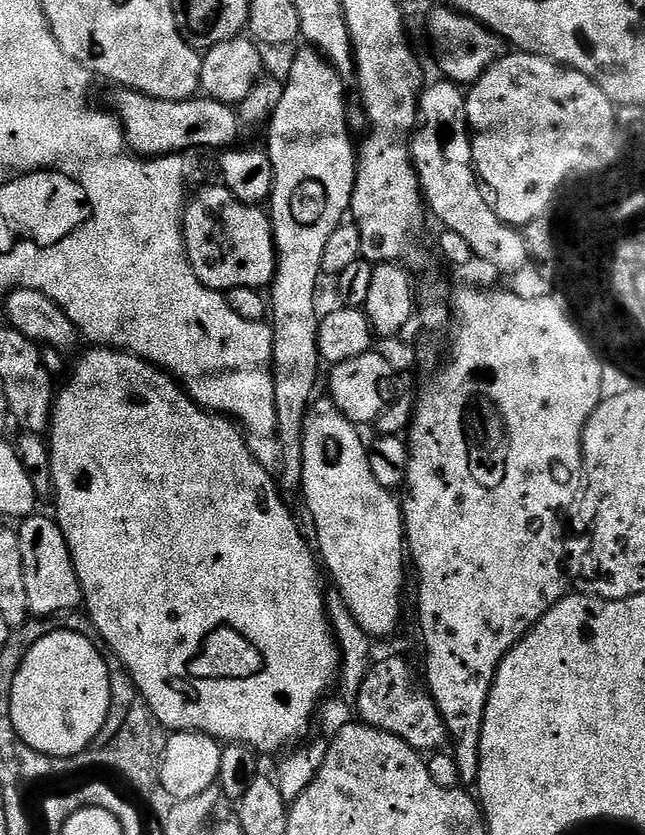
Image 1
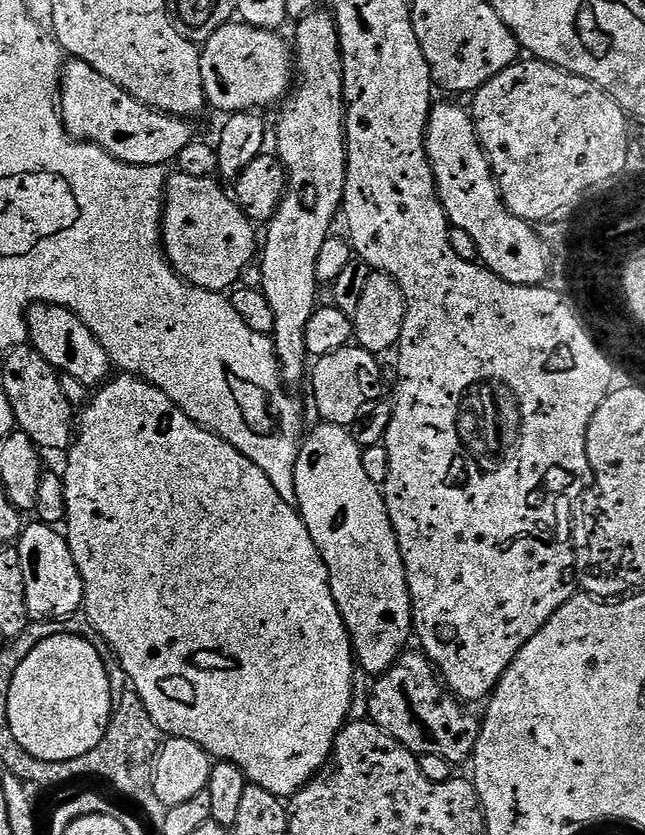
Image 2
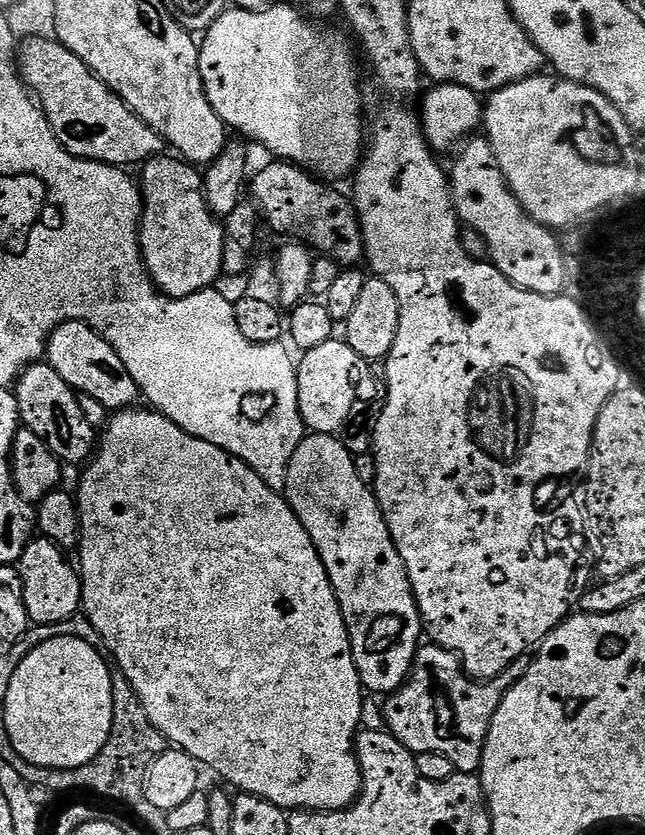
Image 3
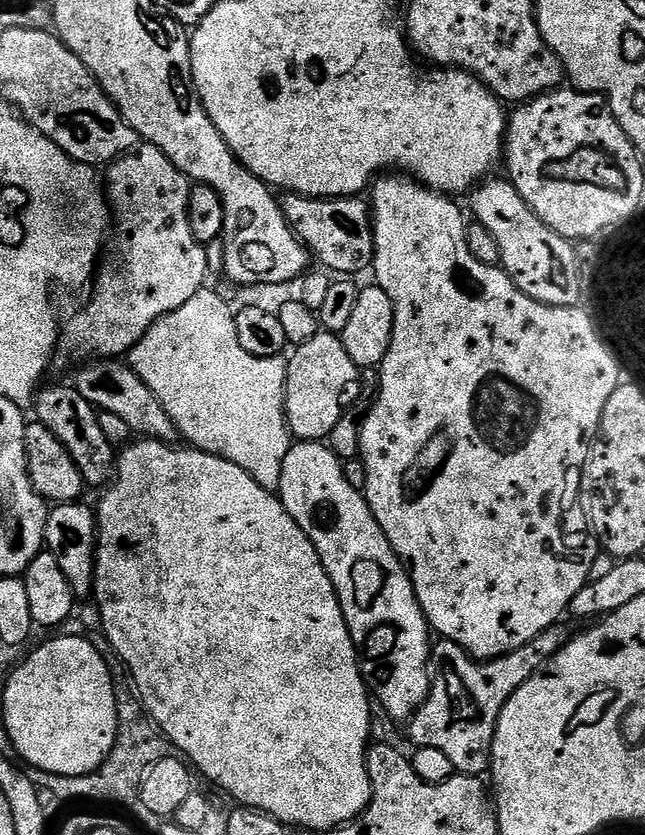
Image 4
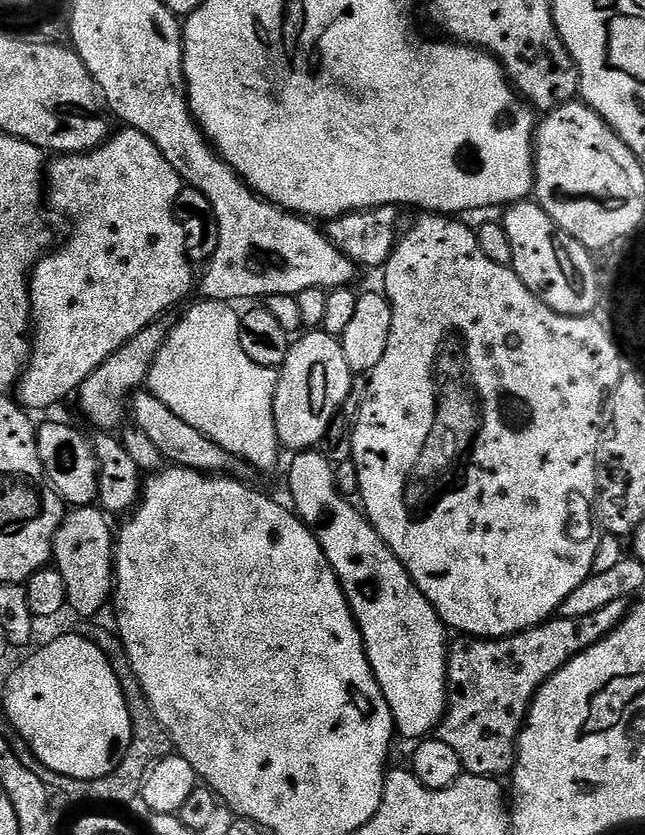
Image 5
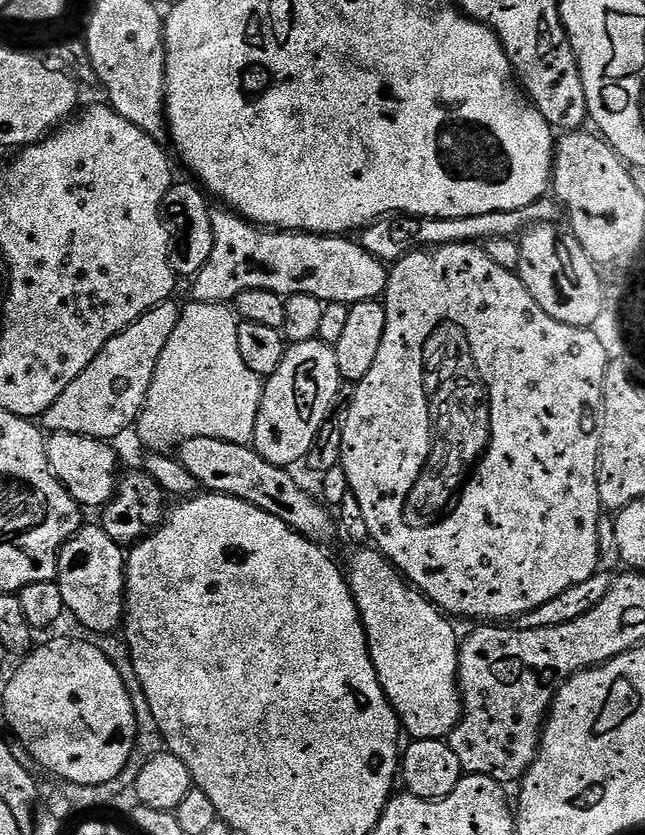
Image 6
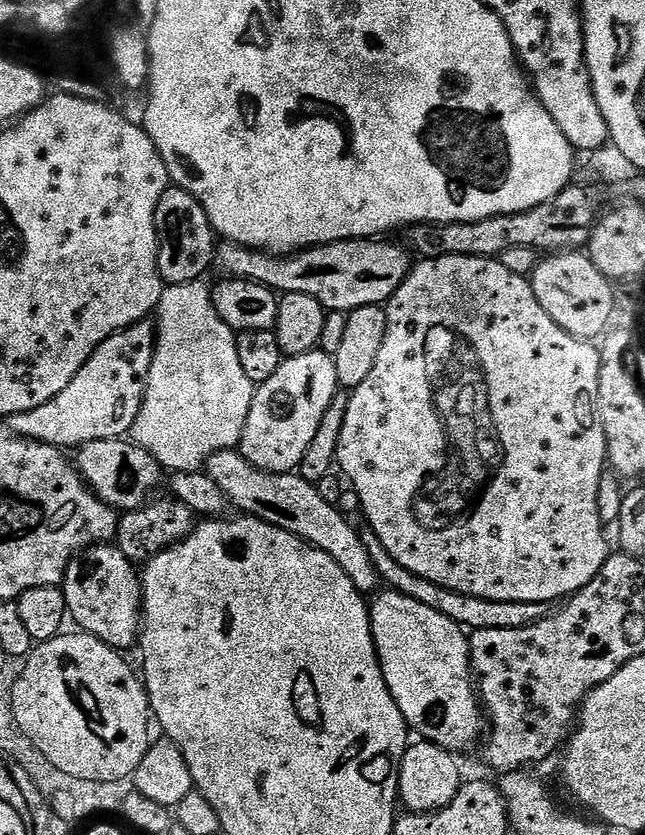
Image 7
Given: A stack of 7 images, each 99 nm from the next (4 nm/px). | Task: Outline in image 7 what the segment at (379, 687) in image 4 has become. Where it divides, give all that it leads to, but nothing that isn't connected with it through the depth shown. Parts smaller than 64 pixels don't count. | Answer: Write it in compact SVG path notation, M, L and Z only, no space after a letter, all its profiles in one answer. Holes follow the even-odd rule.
M384 590L376 598L370 604L372 637L386 686L394 702L398 702L398 710L402 710L402 718L415 735L420 735L417 737L460 754L463 748L481 739L480 727L483 729L486 724L474 687L465 629L402 593Z

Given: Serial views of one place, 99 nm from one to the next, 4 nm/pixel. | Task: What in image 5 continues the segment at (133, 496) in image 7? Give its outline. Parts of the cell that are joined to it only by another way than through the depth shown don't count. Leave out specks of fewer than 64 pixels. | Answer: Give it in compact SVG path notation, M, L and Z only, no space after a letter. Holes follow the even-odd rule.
M52 420L49 424L40 424L36 430L38 458L44 467L44 479L48 481L56 495L72 508L87 508L98 500L98 470L96 451L76 428L68 424L59 424Z

